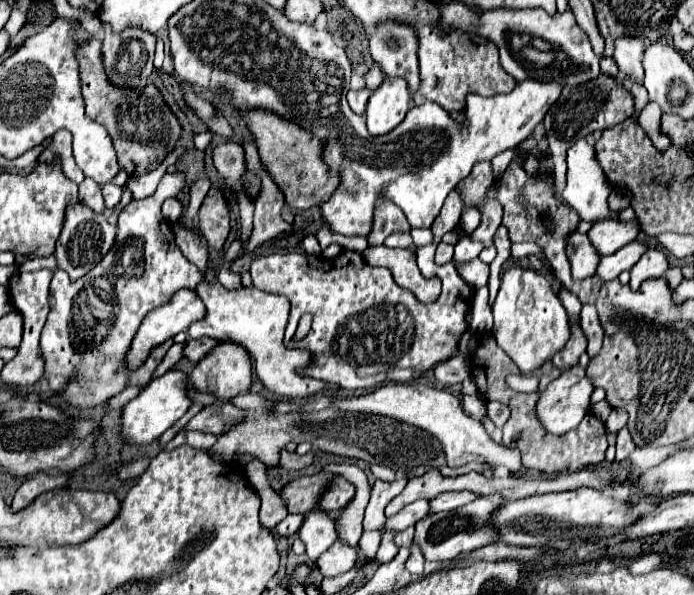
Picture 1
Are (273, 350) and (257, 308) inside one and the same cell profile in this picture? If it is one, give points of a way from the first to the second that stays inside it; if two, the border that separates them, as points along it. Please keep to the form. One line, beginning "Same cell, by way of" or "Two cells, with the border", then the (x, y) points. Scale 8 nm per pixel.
Same cell, by way of (272, 347)

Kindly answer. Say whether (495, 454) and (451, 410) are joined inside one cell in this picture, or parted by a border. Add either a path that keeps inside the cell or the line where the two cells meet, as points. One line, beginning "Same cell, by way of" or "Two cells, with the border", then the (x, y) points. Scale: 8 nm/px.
Same cell, by way of (473, 436)

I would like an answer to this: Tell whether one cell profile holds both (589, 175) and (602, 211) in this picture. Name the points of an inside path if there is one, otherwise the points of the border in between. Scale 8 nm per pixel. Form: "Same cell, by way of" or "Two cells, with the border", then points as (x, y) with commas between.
Same cell, by way of (599, 202)

